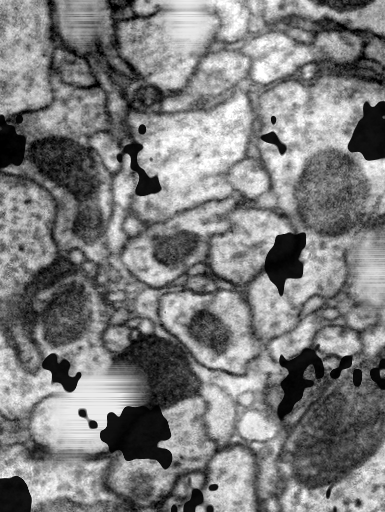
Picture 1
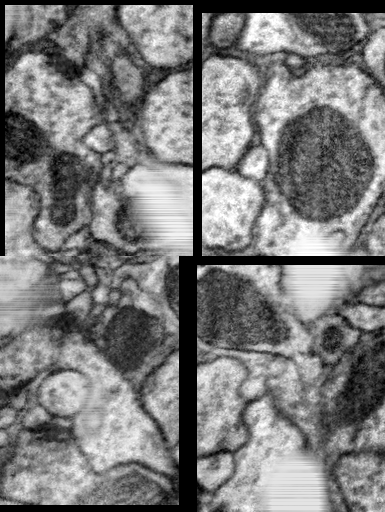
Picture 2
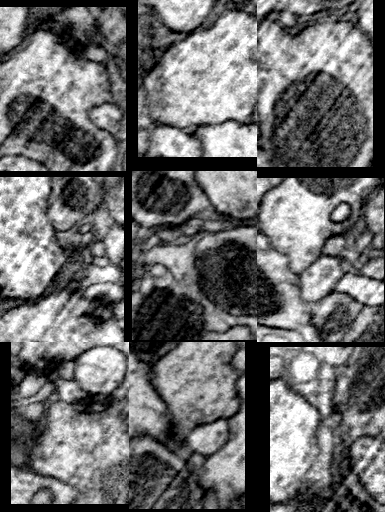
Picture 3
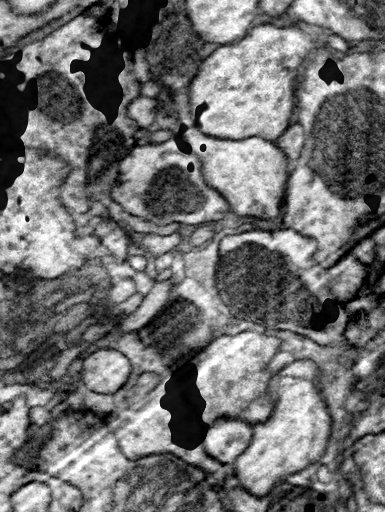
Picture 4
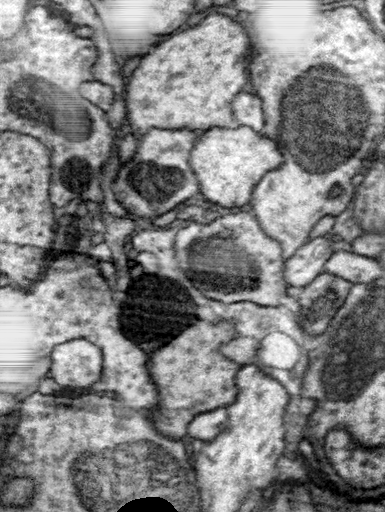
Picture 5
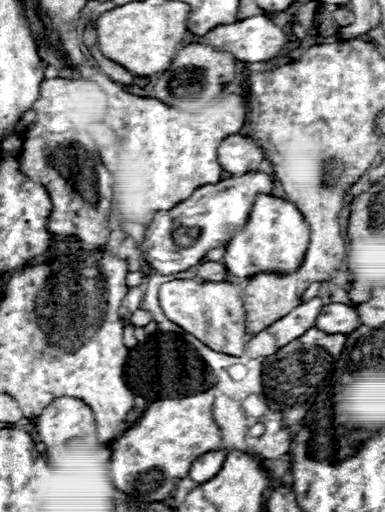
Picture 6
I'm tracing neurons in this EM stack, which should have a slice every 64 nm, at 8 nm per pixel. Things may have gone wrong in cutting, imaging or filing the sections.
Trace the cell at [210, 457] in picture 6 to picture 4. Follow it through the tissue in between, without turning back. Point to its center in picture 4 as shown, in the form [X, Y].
[226, 440]

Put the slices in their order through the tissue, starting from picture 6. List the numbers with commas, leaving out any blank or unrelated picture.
6, 1, 5, 3, 2, 4

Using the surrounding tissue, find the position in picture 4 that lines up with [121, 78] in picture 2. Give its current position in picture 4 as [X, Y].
[168, 50]

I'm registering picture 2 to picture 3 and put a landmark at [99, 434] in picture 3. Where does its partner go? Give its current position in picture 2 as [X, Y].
[60, 459]

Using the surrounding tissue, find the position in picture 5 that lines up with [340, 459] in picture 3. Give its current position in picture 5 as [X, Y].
[316, 441]

